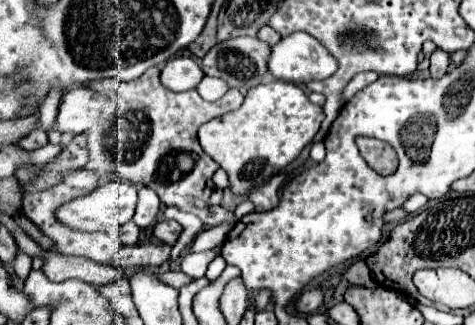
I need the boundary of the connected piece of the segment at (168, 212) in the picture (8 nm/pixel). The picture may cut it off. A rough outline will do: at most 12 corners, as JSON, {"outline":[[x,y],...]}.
{"outline":[[168,207],[166,219],[175,218],[184,227],[172,247],[170,260],[192,243],[203,223],[197,216]]}

